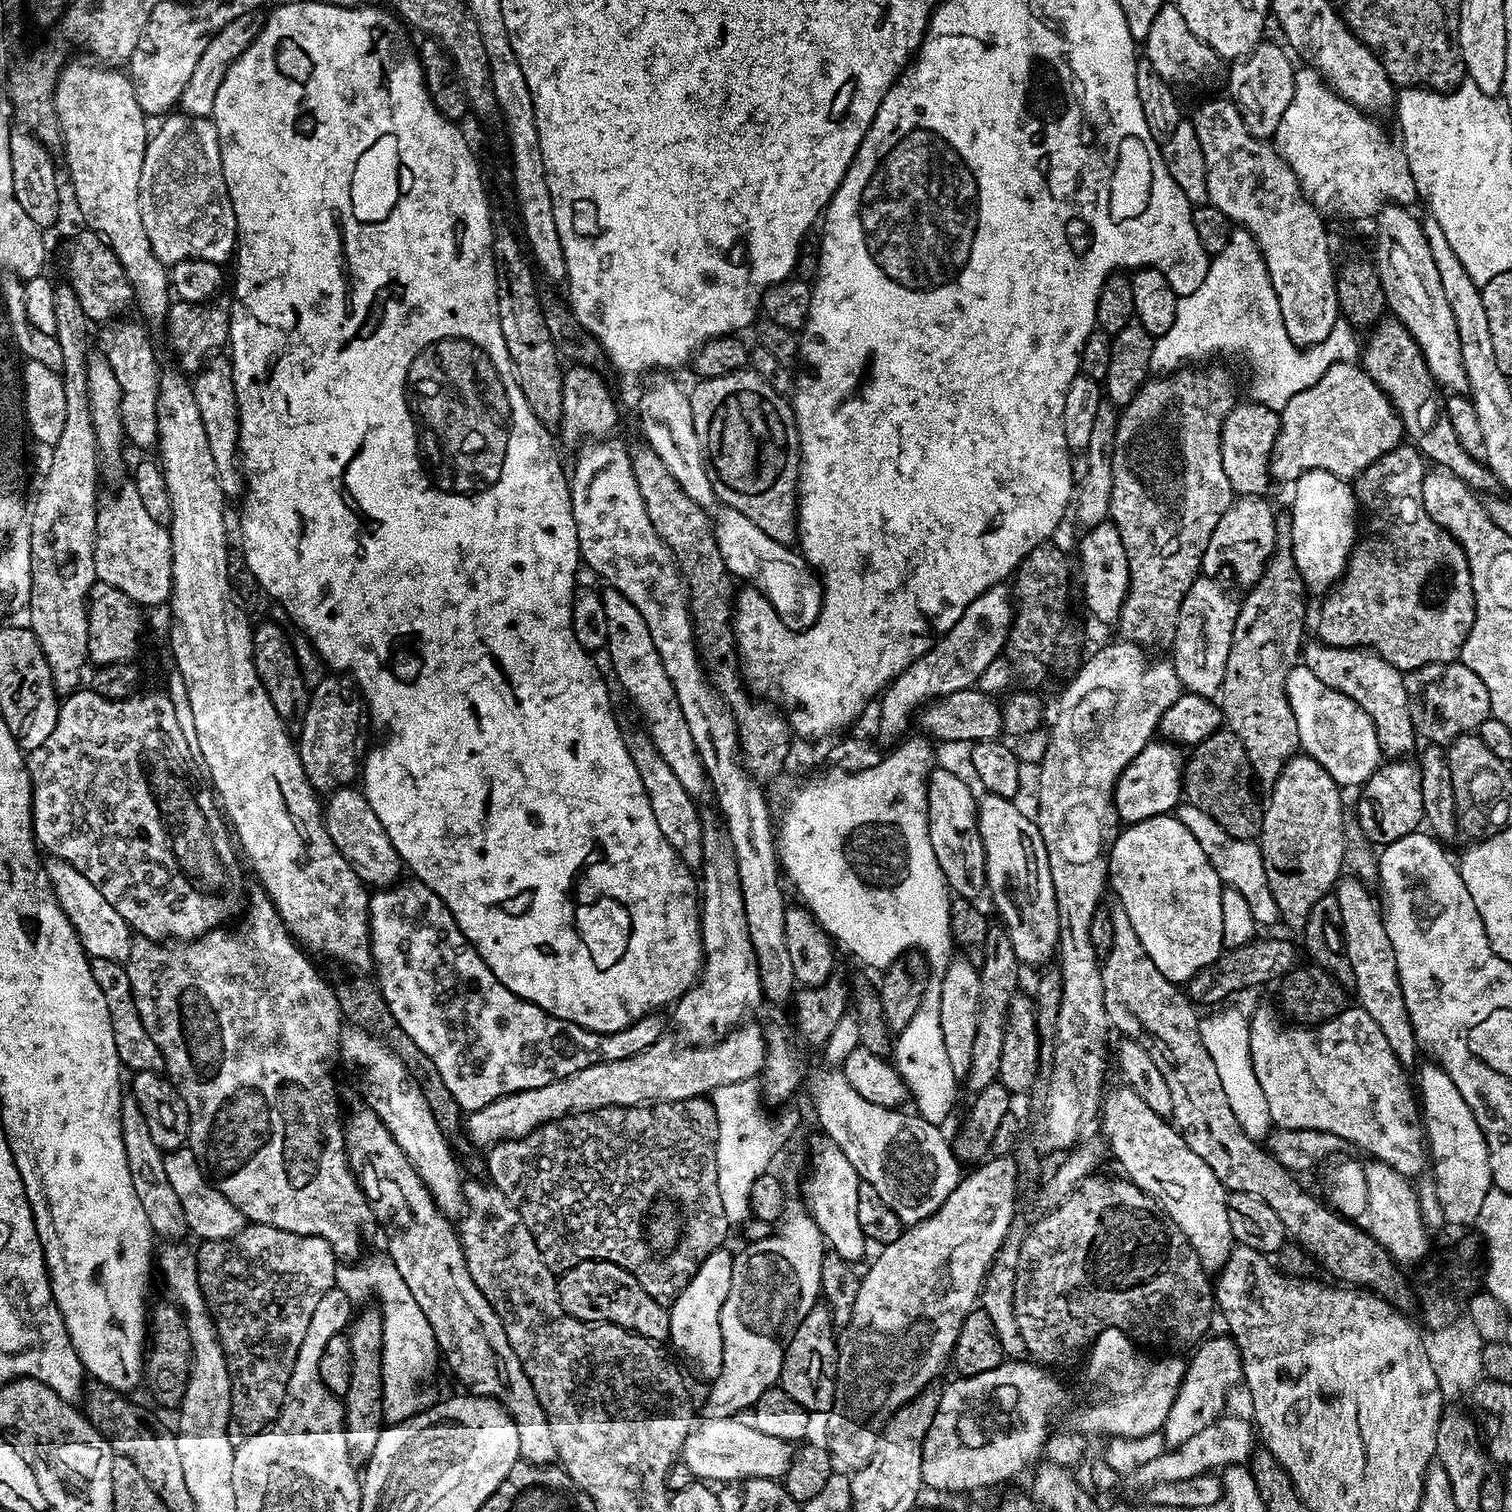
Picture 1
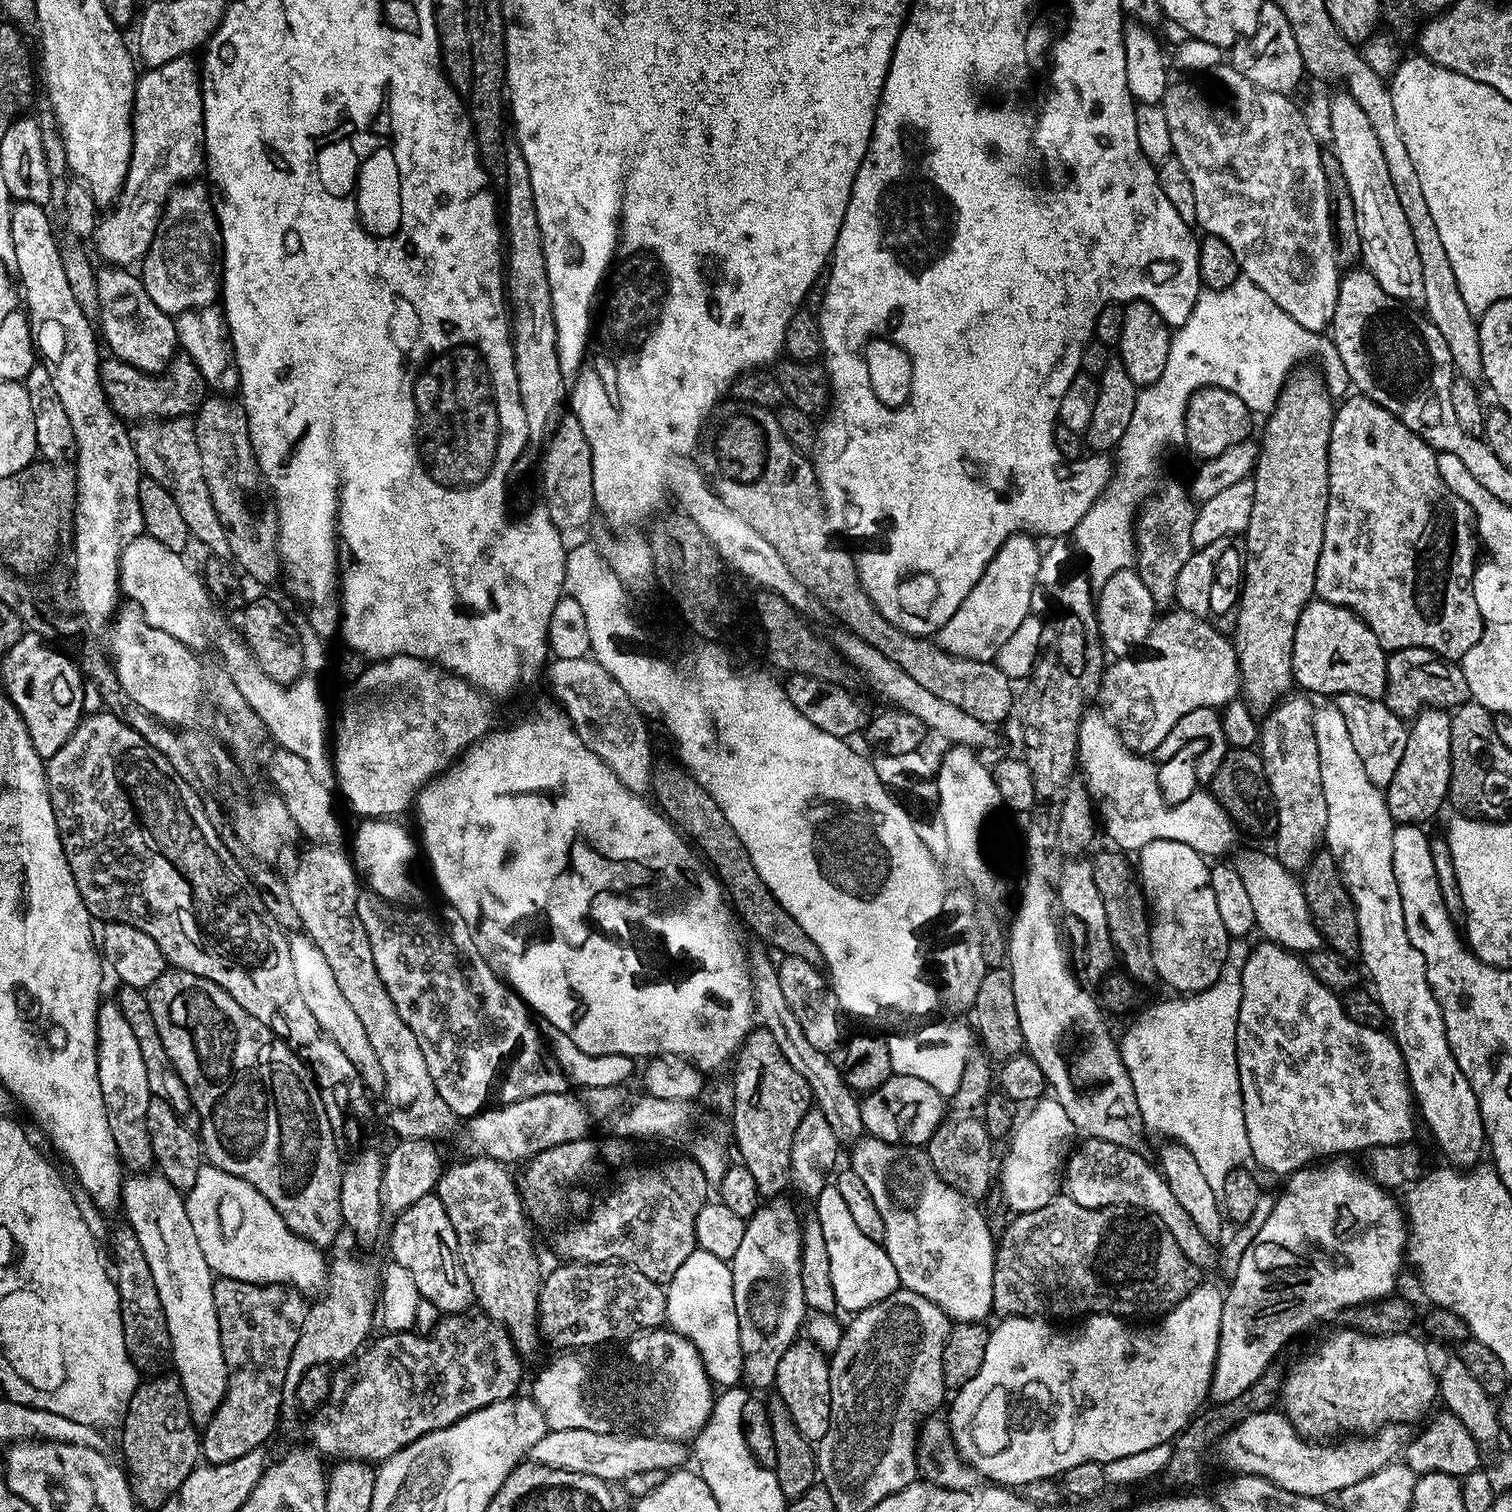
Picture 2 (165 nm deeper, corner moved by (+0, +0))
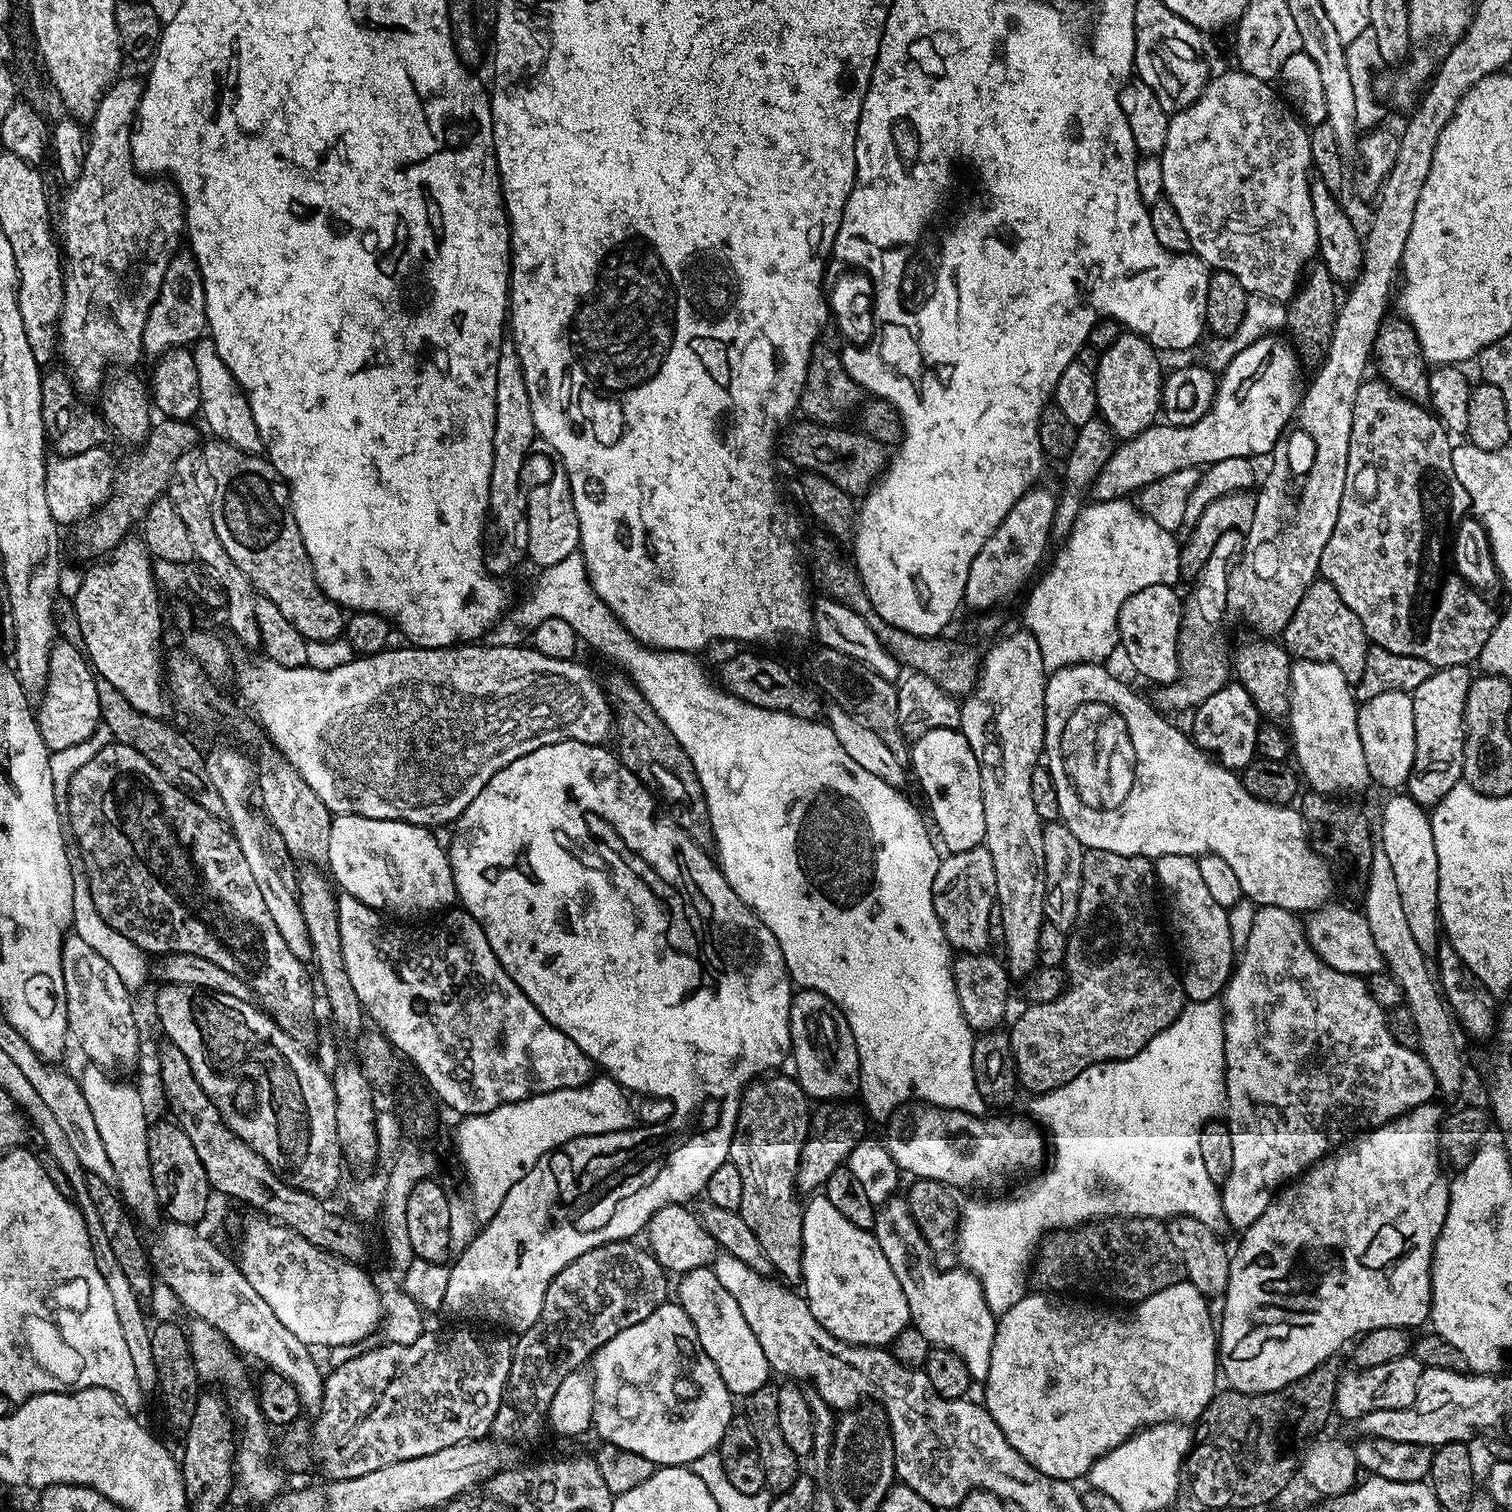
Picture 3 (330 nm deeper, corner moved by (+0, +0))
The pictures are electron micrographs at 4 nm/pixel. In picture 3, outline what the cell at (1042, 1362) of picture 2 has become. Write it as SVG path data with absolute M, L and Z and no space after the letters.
M1181 1282L1174 1286L1166 1286L1166 1290L1158 1290L1158 1294L1150 1294L1150 1298L1141 1300L1125 1307L1124 1312L1111 1312L1108 1308L1095 1308L1092 1304L1075 1304L1075 1299L1061 1298L1056 1294L1045 1294L1036 1290L1025 1294L1010 1310L999 1313L994 1334L994 1346L990 1350L990 1370L982 1381L984 1400L982 1406L994 1418L998 1430L1042 1474L1050 1478L1058 1478L1069 1482L1076 1482L1087 1477L1096 1460L1102 1459L1107 1452L1124 1444L1130 1437L1136 1435L1142 1428L1153 1428L1155 1424L1170 1424L1173 1422L1196 1422L1211 1402L1212 1396L1218 1391L1218 1332L1214 1327L1214 1316L1208 1313L1209 1301L1189 1282Z

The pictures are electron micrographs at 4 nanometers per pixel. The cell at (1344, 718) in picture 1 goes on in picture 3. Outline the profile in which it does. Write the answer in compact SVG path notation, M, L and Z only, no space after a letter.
M1391 692L1363 701L1357 707L1357 728L1371 783L1392 788L1388 790L1403 789L1414 766L1414 706L1411 695Z

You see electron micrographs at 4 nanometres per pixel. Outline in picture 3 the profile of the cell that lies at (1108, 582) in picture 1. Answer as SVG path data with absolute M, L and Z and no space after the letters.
M1170 585L1149 586L1126 598L1117 616L1120 631L1119 647L1128 655L1132 668L1140 676L1153 680L1153 685L1172 683L1180 675L1180 626L1182 600L1176 597L1177 589Z

